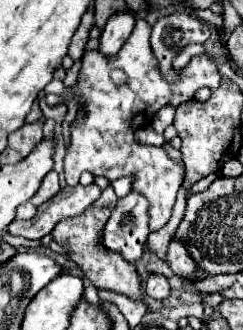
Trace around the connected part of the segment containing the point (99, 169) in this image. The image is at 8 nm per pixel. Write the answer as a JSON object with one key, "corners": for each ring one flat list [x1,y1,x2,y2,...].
{"corners":[[145,19,135,21,131,37,125,41,115,57,105,57,99,51,85,51,83,67,79,71,79,87,73,89,87,107,87,119,73,127,71,125,71,145,65,155,65,179,73,187,79,183,79,175,89,171,93,175,103,175,109,181,123,175,135,175,133,189,149,199,149,229,161,229,169,217,175,203,175,195,183,181,183,167,173,163,161,147,139,145,133,137,135,129,151,123,153,113,163,105,181,105,193,99,195,91,201,87,217,89,221,85,221,75,215,63,207,57,195,57,181,75,179,83,169,85,161,73,151,45,151,25]]}

